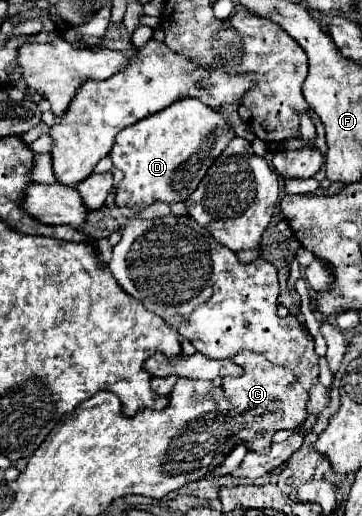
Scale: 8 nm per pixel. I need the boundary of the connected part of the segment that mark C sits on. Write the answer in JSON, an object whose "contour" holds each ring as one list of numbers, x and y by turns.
{"contour":[[245,350,237,354,233,362,239,364,245,372,241,378,223,378,221,388,243,418,239,428,239,444,243,444,251,452,267,454,275,432,295,430,307,420,307,392,303,390,303,386,299,386,291,370,267,362,261,354]]}

